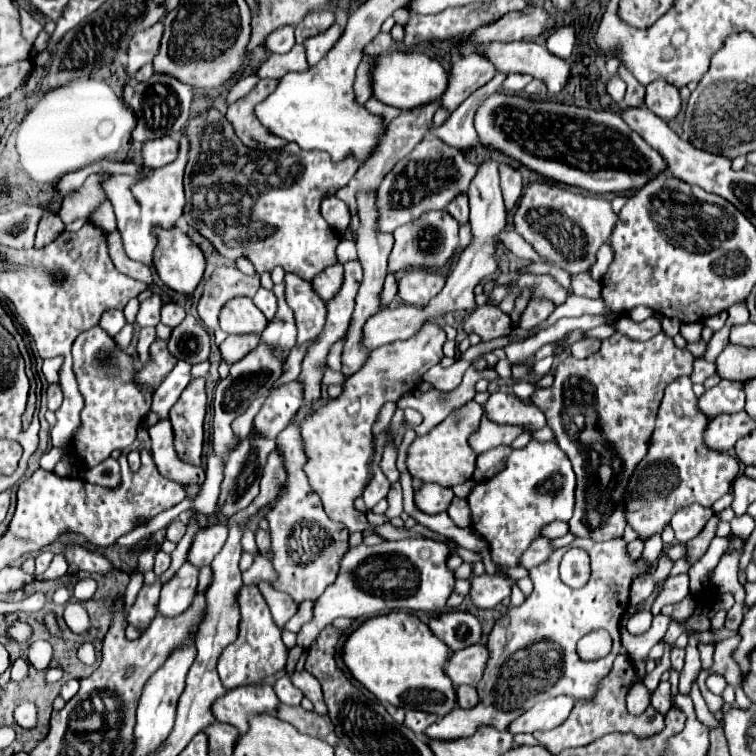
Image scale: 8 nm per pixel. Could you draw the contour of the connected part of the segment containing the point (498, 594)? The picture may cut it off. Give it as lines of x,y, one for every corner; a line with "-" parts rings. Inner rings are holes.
473,576
471,578
471,602
477,608
489,610
495,608
497,604
501,604
505,598
511,596
511,586
513,586
513,578
503,578
503,576

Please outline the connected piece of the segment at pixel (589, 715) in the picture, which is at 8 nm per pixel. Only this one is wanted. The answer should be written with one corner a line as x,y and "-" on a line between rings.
621,654
617,656
615,660
615,666
611,670
611,674
607,678
603,678
601,686
599,686
599,692
595,696
595,700
591,702
579,702
573,706
569,718
553,728
553,730
547,730
547,732
535,732
533,736
553,754
559,754
561,750
565,748
571,748
571,746
587,746
591,742
595,742
597,738
605,736
605,734
611,734
611,732
631,732
639,738
649,738
649,736
655,736
663,730
663,714
657,712
653,706
645,710
645,714
633,718
627,714
625,710
625,696
629,694
631,686
635,684
635,664
633,660
627,656
627,654

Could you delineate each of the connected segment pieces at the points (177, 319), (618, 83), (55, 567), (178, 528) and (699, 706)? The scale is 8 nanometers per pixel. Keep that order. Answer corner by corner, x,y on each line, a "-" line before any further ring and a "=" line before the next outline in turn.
173,302
163,304
163,308
161,308
161,322
163,324
175,328
177,324
181,324
183,318
185,318
185,310
179,304
173,304
=
613,76
607,84
607,92
611,94
611,98
615,102
621,102
623,100
623,94
625,94
625,82
619,78
619,76
=
55,556
55,560
49,566
49,570
45,574
41,574
39,580
57,580
57,578
61,578
65,574
67,574
67,560
65,560
65,556
=
173,520
173,522
167,526
167,540
171,540
171,542
179,542
179,540
183,538
185,530
187,530
187,526
185,526
183,522
=
696,680
693,683
690,697
694,704
694,710
697,719
705,724
709,729
717,728
719,722
715,719
714,715
707,708
707,705
699,691

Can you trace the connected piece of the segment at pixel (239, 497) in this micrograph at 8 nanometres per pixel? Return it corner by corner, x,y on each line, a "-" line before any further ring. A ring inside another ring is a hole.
247,436
241,440
239,448
229,456
229,462
225,466
225,478
221,482
221,494
217,500
219,506
219,514
225,518
231,518
235,512
247,508
255,496
259,494
259,480
263,474
263,466
267,462
269,452
275,448
275,440
265,440
259,436

